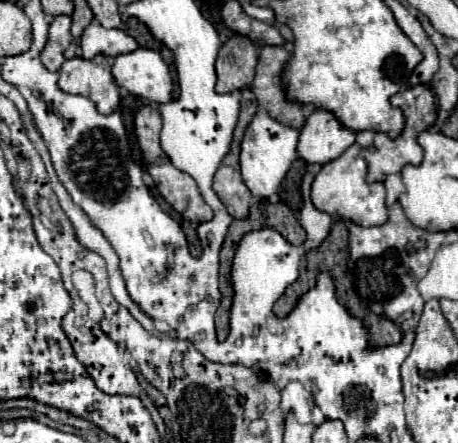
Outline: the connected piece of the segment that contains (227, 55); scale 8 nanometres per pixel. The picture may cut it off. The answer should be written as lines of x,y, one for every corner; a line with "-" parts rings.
235,36
221,46
217,56
217,92
227,94
251,86
257,66
257,48
245,36

